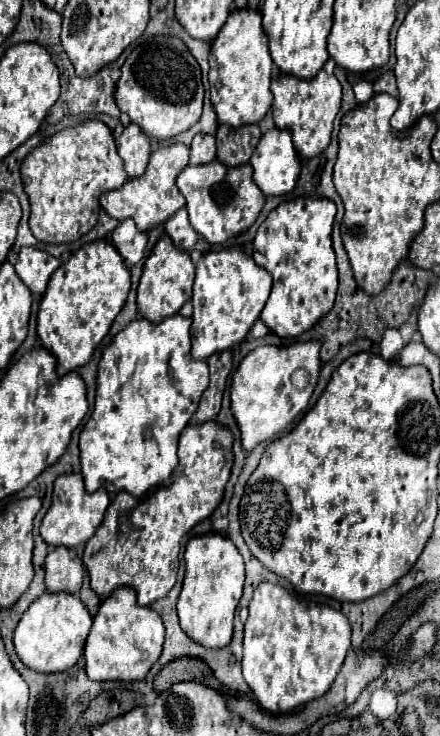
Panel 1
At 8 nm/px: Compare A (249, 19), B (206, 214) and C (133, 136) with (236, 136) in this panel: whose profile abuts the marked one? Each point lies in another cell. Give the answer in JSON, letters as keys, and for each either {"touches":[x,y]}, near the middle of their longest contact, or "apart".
{"A":{"touches":[238,125]},"B":{"touches":[230,165]},"C":"apart"}

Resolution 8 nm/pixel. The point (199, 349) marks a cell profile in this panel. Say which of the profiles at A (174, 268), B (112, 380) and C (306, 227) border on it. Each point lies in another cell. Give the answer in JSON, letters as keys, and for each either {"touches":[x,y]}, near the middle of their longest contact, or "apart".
{"A":{"touches":[193,282]},"B":{"touches":[190,344]},"C":{"touches":[271,284]}}

